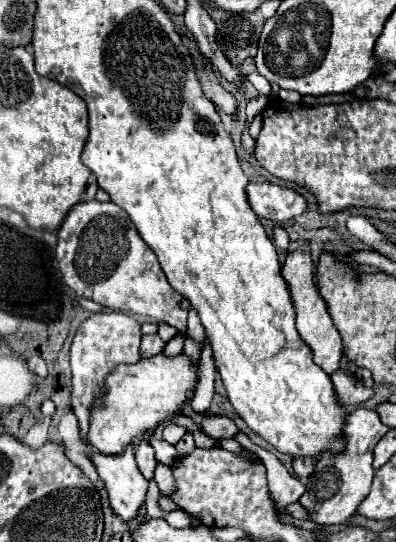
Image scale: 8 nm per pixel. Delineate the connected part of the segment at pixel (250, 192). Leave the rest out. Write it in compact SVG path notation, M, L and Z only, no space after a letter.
M248 183L246 195L252 211L272 223L284 223L306 211L302 195L274 183Z

